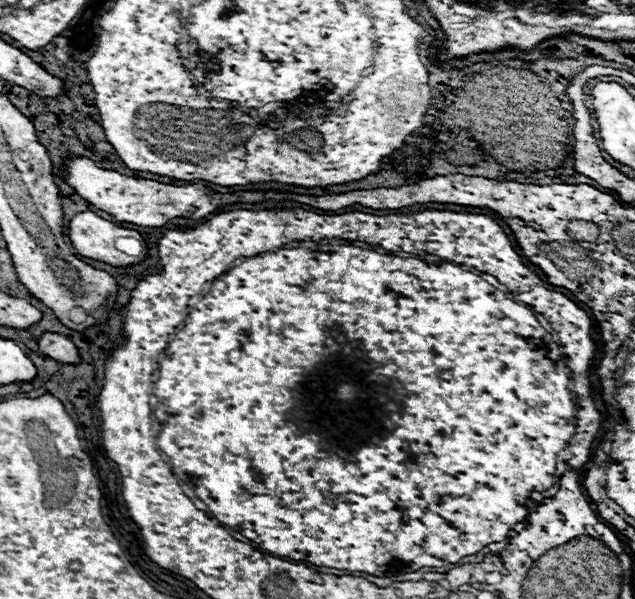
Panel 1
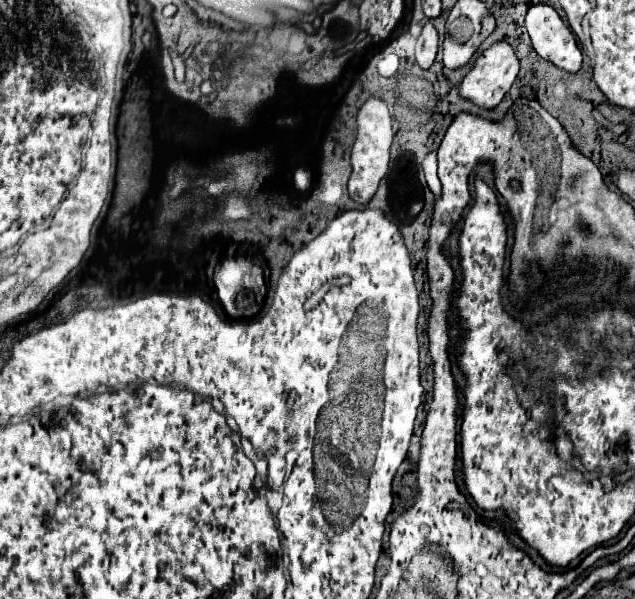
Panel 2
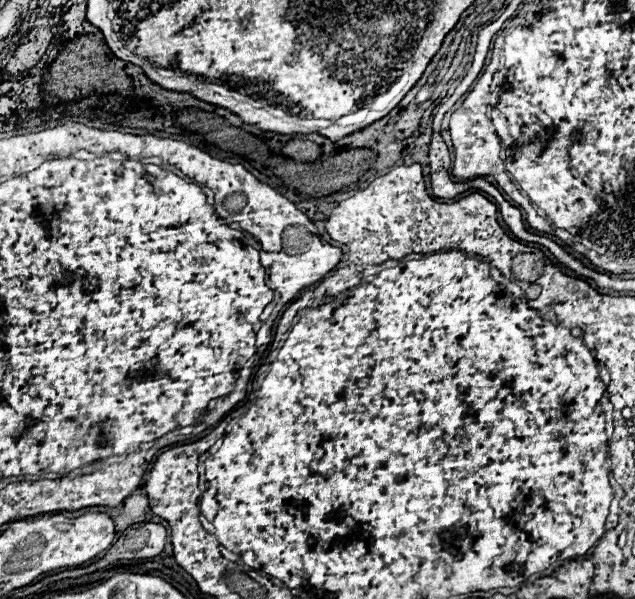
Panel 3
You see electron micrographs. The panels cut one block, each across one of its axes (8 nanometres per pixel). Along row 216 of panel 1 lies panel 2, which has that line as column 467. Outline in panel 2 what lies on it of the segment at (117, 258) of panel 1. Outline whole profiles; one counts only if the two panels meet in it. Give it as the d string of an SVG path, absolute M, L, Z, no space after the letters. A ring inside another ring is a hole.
M498 42L492 48L484 50L476 58L474 68L464 76L464 80L458 86L458 96L464 98L464 100L470 100L472 104L476 104L480 108L492 110L492 108L496 108L500 104L504 94L514 84L514 80L518 76L518 70L520 70L520 66L518 66L518 58L514 54L514 48L510 44L506 44L506 42Z

